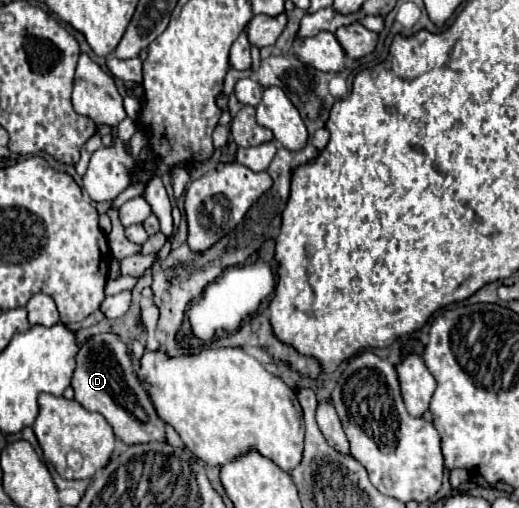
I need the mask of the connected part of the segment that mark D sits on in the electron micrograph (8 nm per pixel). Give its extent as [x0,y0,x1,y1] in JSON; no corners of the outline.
[71,334,165,444]

